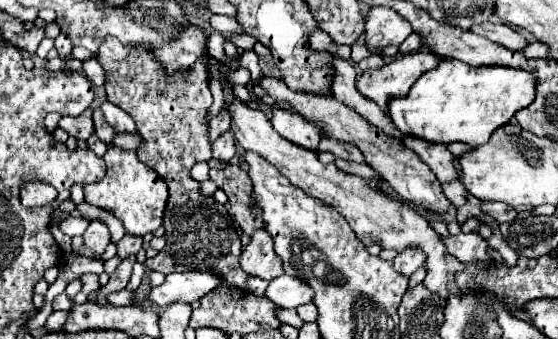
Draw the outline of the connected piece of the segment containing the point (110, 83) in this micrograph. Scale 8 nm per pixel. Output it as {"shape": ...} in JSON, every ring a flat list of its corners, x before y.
{"shape":[[103,40,97,60,105,70,109,102,135,120,137,132,143,138,143,146,137,150,139,160,163,176,169,186,169,202,163,218,167,244,155,258,145,262,147,268,163,274,213,270,225,278,225,284,245,288,247,274,239,266,241,240,231,216,225,206,217,206,213,198,203,196,199,182,189,176,197,162,211,158,207,112,213,104,213,96,209,92,207,64,199,60,199,64,191,66,191,76,167,80,163,64,147,52,147,44,119,44,119,40]]}

